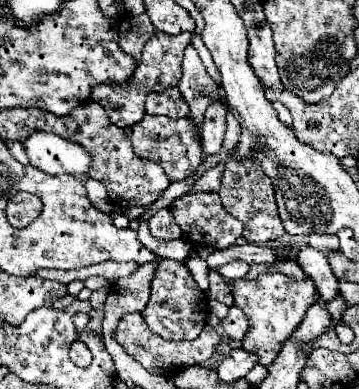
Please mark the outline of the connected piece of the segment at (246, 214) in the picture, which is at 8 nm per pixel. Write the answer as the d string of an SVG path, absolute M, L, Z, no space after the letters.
M232 160L225 165L219 197L221 197L221 203L227 209L227 213L243 223L243 237L247 241L267 243L267 241L277 241L285 235L285 229L281 225L279 213L277 213L277 203L275 203L271 179L253 161Z

